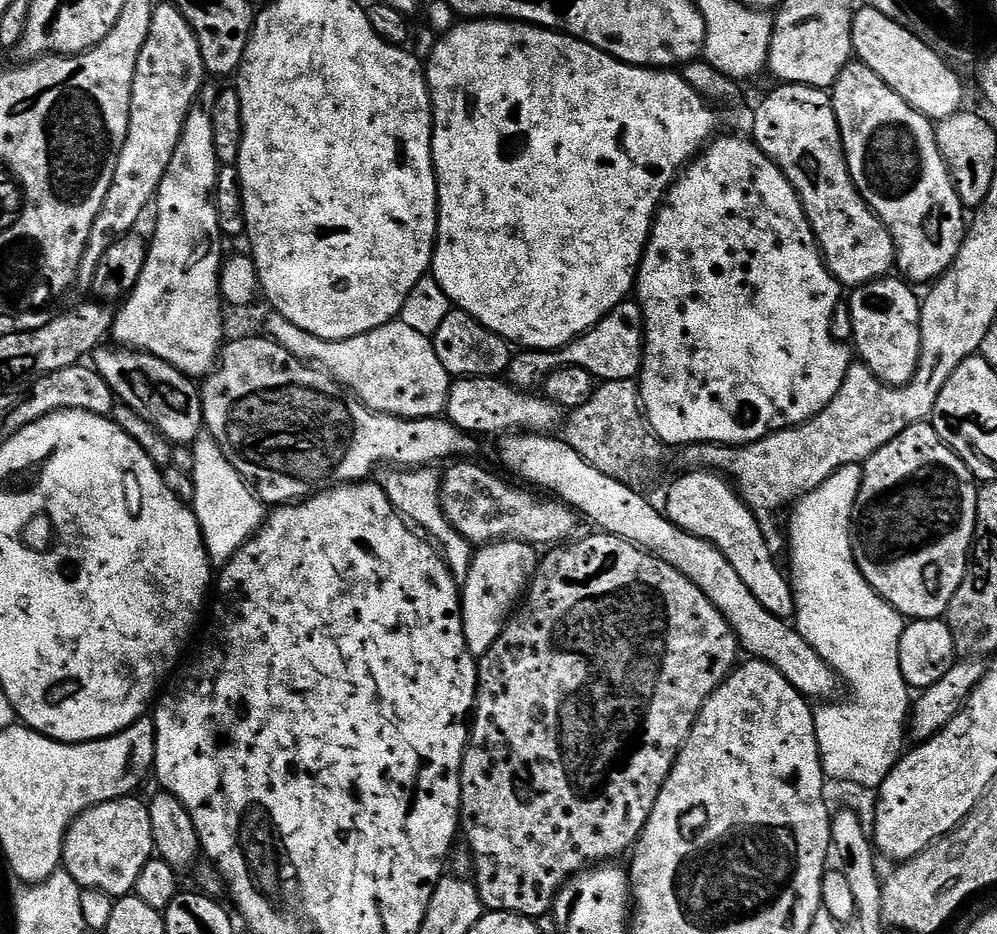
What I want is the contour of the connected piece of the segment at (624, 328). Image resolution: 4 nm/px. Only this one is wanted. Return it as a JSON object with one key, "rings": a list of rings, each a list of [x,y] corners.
{"rings":[[[617,310],[604,317],[583,335],[577,336],[571,344],[564,345],[559,350],[520,350],[513,355],[512,364],[506,376],[512,387],[521,390],[536,390],[543,385],[544,379],[560,368],[578,366],[586,370],[597,381],[633,380],[639,375],[643,364],[643,327],[632,326]]]}

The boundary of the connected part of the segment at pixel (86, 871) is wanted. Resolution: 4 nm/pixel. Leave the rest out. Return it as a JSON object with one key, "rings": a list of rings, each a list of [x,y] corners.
{"rings":[[[129,794],[119,800],[95,804],[68,827],[62,849],[62,868],[81,888],[101,888],[113,898],[127,896],[135,889],[142,866],[146,866],[156,852],[147,803],[136,798]]]}

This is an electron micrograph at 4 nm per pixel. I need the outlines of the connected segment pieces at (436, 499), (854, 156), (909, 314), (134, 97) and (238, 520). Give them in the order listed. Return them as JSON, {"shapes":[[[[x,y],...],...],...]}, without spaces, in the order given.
{"shapes":[[[[421,466],[415,470],[392,470],[389,472],[392,473],[385,480],[382,480],[382,487],[388,496],[388,501],[395,506],[405,521],[411,522],[421,533],[429,532],[429,534],[424,534],[431,537],[435,547],[442,553],[444,564],[450,570],[457,585],[463,586],[470,574],[474,545],[466,538],[462,538],[462,534],[458,534],[458,530],[454,530],[454,526],[450,526],[450,522],[444,516],[440,505],[441,477],[437,473],[435,476],[432,473],[435,471],[428,466]]],[[[850,62],[840,71],[830,95],[852,180],[892,236],[896,247],[895,267],[898,272],[900,268],[899,275],[917,285],[935,281],[951,268],[960,253],[966,235],[966,209],[954,190],[948,167],[936,145],[933,121],[915,112],[893,88],[878,78],[878,74],[874,74],[874,70],[859,62]]],[[[881,278],[871,284],[861,284],[851,293],[848,312],[852,315],[852,340],[859,363],[866,365],[873,375],[889,388],[902,388],[911,382],[920,364],[920,305],[921,297],[912,293],[913,285],[903,279]]],[[[171,2],[157,3],[150,18],[150,34],[142,38],[142,54],[134,57],[136,69],[132,93],[128,101],[128,133],[126,142],[118,154],[114,178],[102,210],[92,223],[93,233],[116,232],[117,237],[127,236],[140,220],[144,211],[149,211],[155,201],[166,166],[178,146],[182,126],[188,117],[188,111],[196,103],[205,87],[206,73],[202,62],[202,50],[198,38],[181,14]]],[[[201,434],[192,441],[190,447],[194,454],[194,470],[190,477],[190,483],[196,487],[194,511],[204,536],[208,559],[227,562],[260,531],[266,519],[266,508],[248,481],[240,477],[238,470],[234,470],[226,454],[222,454],[222,446],[218,446],[213,436]]]]}

